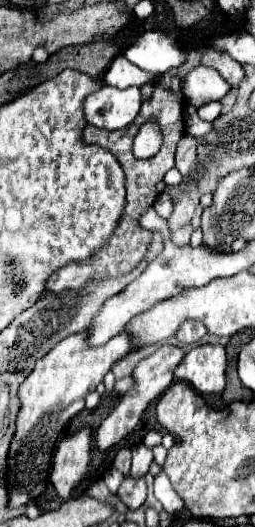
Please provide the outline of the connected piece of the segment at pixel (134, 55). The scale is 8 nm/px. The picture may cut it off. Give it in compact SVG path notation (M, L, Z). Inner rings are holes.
M146 31L138 35L122 55L140 69L156 74L163 74L186 63L184 47L160 31Z

